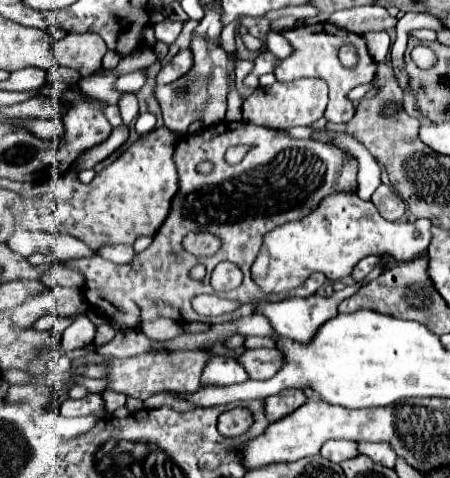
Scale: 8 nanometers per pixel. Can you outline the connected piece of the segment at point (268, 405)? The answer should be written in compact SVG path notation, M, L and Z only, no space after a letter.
M283 390L277 396L265 398L265 412L271 422L277 422L287 414L291 414L293 410L297 410L299 406L303 406L305 402L307 402L307 396L303 390Z

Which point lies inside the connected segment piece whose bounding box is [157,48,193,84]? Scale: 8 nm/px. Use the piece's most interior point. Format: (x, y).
(181, 63)

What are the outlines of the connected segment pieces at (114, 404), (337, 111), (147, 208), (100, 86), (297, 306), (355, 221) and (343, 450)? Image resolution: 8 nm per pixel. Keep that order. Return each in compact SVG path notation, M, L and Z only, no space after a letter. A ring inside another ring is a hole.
M103 390L103 392L101 392L101 396L105 398L105 408L107 408L109 412L115 412L117 408L125 406L125 400L127 400L127 396L125 396L125 394L111 392L111 390Z
M321 22L321 24L313 24L313 26L299 26L299 28L293 28L293 30L285 30L281 32L295 48L295 54L281 60L281 64L277 66L275 70L275 76L279 82L291 82L291 80L297 80L297 78L323 78L329 86L329 108L327 108L327 120L329 122L347 122L353 118L355 114L355 106L353 102L347 98L347 94L359 86L359 84L367 84L375 78L377 74L377 62L373 60L373 56L369 54L369 48L365 50L361 46L361 40L365 40L361 34L355 34L355 32L349 32L349 30L343 30L331 22ZM343 44L359 44L357 46L357 52L359 52L359 64L357 68L353 70L347 70L341 66L339 58L337 58L337 52L339 52L339 46Z
M161 126L133 142L127 152L101 170L91 184L81 184L73 170L65 172L53 180L49 194L27 202L25 212L21 214L21 228L69 234L93 250L117 244L133 246L139 236L155 236L169 216L173 194L177 194L177 166L173 162L173 152L175 136L169 128Z
M85 76L77 84L91 98L97 98L107 104L117 104L117 100L121 96L113 90L113 76Z
M377 266L371 271L361 282L354 283L353 286L347 286L343 292L335 292L331 298L323 298L323 296L309 296L309 298L285 298L277 304L259 304L257 312L267 316L271 320L271 326L275 328L275 332L281 338L291 338L293 342L303 342L309 344L309 340L313 340L313 334L317 334L317 330L333 316L337 316L337 306L343 298L351 296L359 286L364 286L367 282L374 280L381 274L382 269Z
M331 194L305 218L265 234L261 252L251 268L251 278L263 294L281 294L301 286L313 272L321 272L333 282L343 280L351 276L355 264L369 254L389 252L397 262L409 262L427 252L431 239L428 219L389 222L379 214L373 202L361 200L357 194Z
M331 440L331 442L325 442L325 446L321 448L321 456L331 460L331 462L345 462L349 458L357 458L359 456L359 450L357 450L357 442L351 442L351 440Z

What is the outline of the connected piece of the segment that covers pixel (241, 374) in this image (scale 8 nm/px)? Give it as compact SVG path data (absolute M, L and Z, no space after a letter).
M213 356L201 376L203 386L229 386L229 384L239 384L249 380L245 368L237 362L233 356Z

